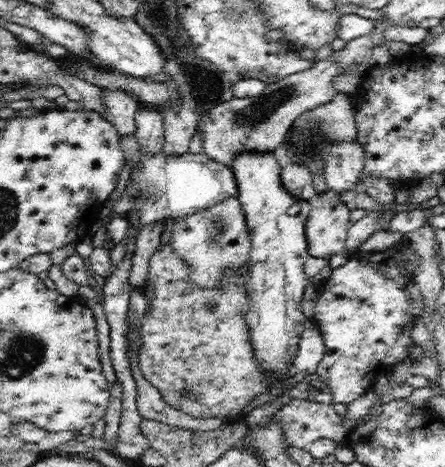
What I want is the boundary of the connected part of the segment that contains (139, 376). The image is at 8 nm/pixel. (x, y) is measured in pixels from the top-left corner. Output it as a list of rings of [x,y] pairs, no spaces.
[[[133,370],[137,384],[137,406],[138,411],[144,419],[151,419],[172,426],[188,428],[194,431],[210,431],[219,428],[225,421],[230,421],[234,417],[211,418],[194,417],[193,415],[183,412],[177,407],[172,407],[165,402],[163,394],[156,385],[153,385],[144,375],[143,372]]]

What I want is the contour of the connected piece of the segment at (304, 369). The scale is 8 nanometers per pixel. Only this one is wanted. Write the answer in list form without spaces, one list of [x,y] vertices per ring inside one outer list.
[[[307,319],[307,329],[301,338],[297,355],[293,360],[292,374],[316,374],[325,353],[324,341],[313,319]]]

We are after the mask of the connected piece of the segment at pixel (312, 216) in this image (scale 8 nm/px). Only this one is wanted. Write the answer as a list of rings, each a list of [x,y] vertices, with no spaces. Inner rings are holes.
[[[328,189],[307,201],[311,207],[305,232],[311,256],[329,259],[345,251],[345,240],[353,222],[342,193]]]

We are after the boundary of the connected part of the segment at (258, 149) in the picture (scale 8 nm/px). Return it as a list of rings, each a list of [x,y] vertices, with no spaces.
[[[376,22],[373,35],[351,40],[344,49],[336,52],[333,59],[316,62],[316,66],[310,70],[286,76],[284,80],[265,87],[262,94],[246,98],[232,97],[204,113],[195,126],[195,131],[202,138],[204,154],[221,165],[232,167],[240,156],[272,153],[285,142],[292,122],[302,111],[328,102],[338,92],[332,80],[338,75],[340,64],[369,64],[373,48],[383,42],[380,30],[382,25]]]

